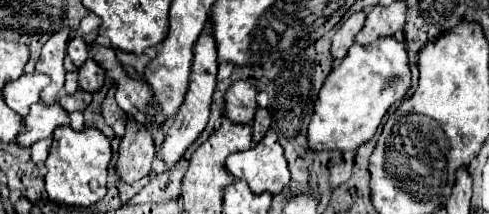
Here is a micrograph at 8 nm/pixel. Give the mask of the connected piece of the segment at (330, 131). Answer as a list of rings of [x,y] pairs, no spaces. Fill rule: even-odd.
[[[383,36],[375,44],[353,44],[343,62],[327,76],[315,112],[309,124],[309,146],[313,150],[341,150],[355,152],[361,144],[371,140],[389,106],[405,96],[411,88],[411,70],[405,44],[395,36]]]

